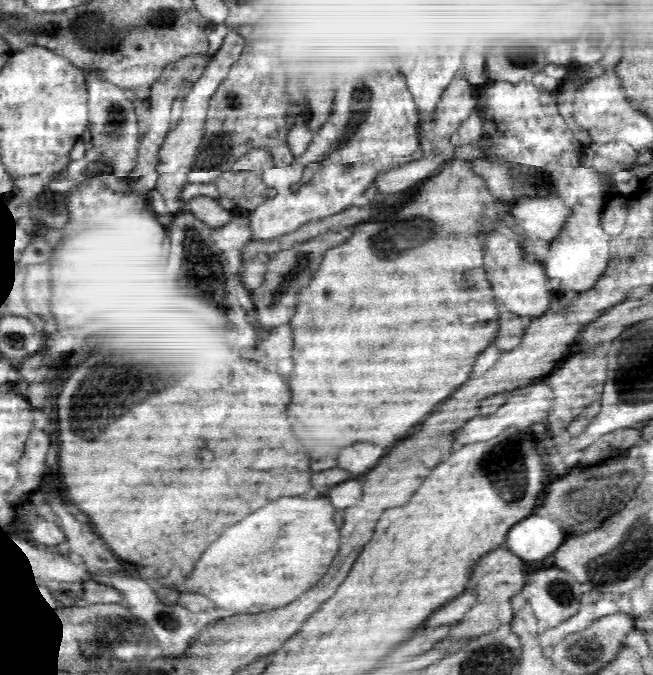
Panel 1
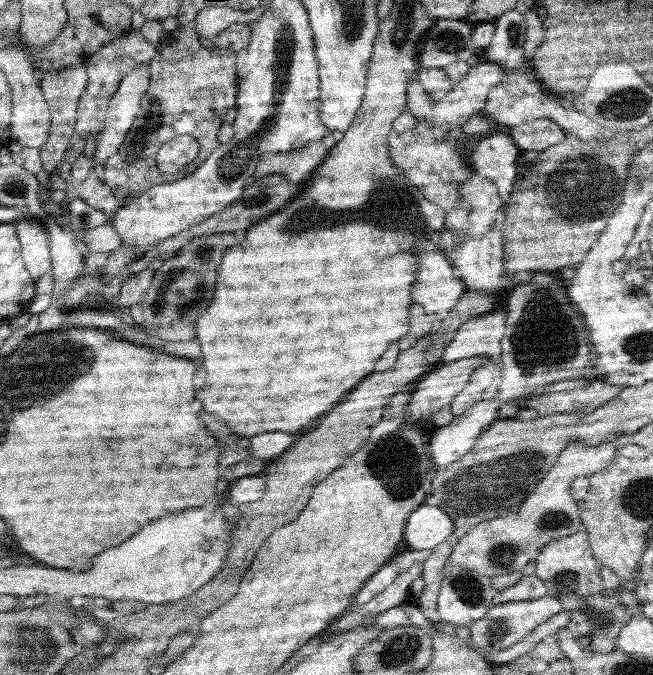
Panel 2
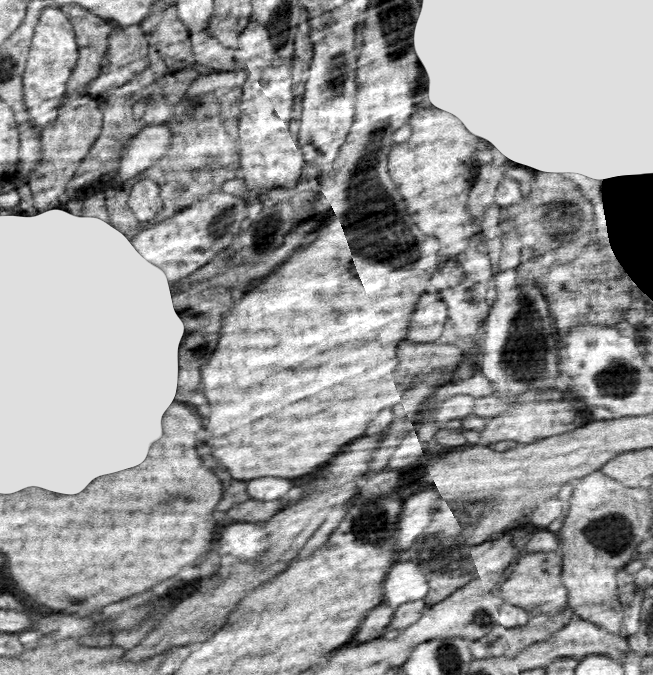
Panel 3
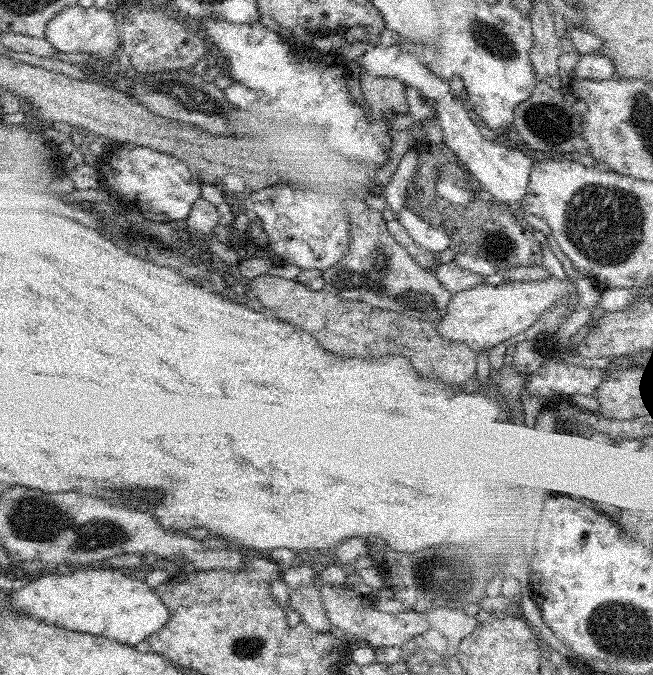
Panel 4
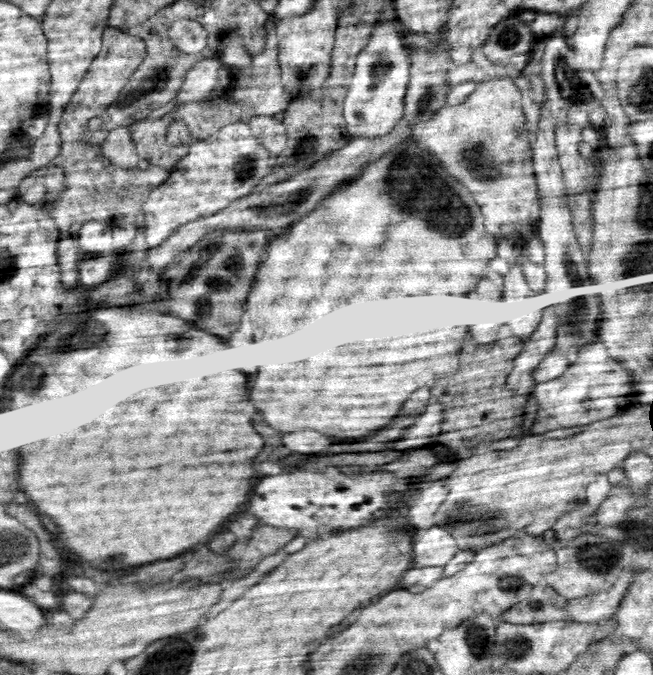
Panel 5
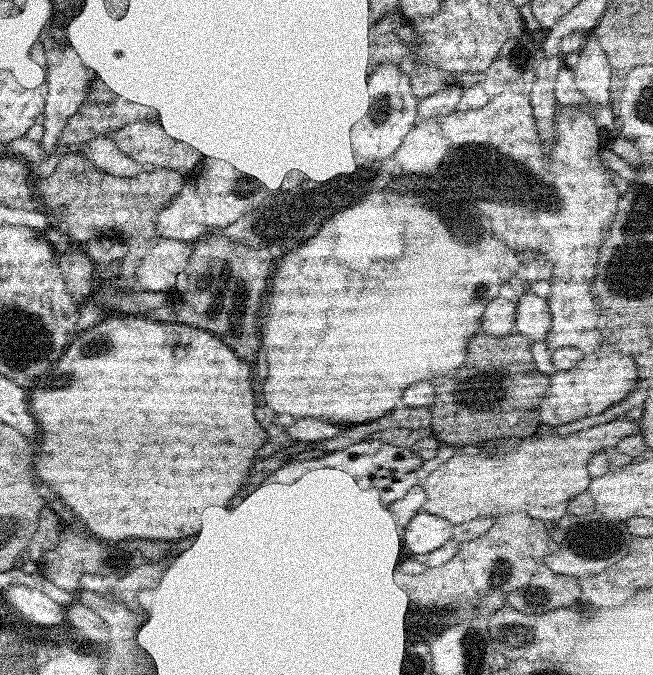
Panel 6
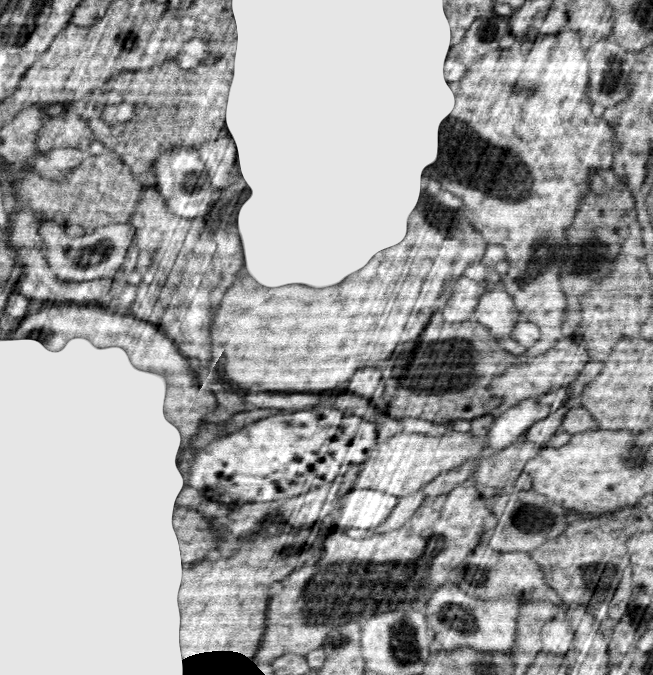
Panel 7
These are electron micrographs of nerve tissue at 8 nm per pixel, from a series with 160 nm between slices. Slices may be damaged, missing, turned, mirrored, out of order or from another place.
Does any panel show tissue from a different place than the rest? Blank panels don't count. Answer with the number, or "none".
4

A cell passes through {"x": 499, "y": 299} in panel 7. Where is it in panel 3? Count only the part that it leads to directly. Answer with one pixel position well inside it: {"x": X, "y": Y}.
{"x": 466, "y": 307}

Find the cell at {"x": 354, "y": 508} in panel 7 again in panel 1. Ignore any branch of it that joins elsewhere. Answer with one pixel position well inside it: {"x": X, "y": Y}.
{"x": 534, "y": 539}

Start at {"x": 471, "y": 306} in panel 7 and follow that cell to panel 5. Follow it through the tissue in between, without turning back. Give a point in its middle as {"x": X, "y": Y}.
{"x": 483, "y": 329}

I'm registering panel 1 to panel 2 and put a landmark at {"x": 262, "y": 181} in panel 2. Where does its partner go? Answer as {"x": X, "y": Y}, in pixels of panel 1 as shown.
{"x": 371, "y": 186}

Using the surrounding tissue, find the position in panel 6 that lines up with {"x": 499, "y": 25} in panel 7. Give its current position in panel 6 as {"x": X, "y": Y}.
{"x": 536, "y": 45}

